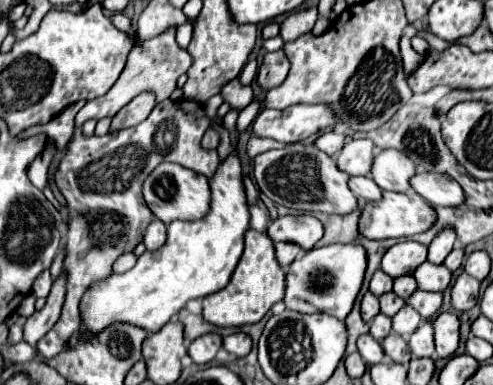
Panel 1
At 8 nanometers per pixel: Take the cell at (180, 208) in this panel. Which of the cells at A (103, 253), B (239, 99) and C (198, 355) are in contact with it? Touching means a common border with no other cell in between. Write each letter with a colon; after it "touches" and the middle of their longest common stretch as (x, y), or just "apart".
A: touches (158, 166)
B: apart
C: apart

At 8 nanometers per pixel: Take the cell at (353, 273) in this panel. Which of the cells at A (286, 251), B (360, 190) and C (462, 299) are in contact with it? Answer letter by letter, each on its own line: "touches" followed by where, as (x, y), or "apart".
A: touches (294, 260)
B: apart
C: apart

